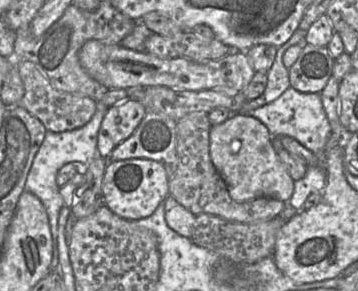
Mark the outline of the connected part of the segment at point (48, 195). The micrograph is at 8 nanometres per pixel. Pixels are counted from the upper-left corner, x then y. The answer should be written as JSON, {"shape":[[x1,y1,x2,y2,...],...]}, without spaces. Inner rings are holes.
{"shape":[[99,104,98,109,91,120,80,128,64,132,46,131,45,138,34,157,32,166,27,176,25,190,31,192,39,198,49,219,52,236,52,260,50,263,50,270,56,270,58,266,58,219,60,210,64,207,64,201,60,194,60,187,56,183,57,173,59,169,67,163,88,164,96,156,99,156,97,155,97,137,101,122,107,109,107,107]]}

